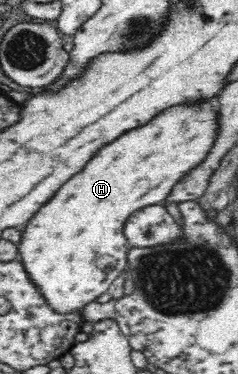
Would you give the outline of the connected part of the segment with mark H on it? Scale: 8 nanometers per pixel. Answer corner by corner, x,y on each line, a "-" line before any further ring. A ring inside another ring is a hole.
215,101
203,102
199,106
175,106
169,108
167,112
161,112
159,118
151,120
151,124
145,124
143,128
125,132
125,136
119,136
119,140
113,140
113,144
103,146
103,150
99,154
95,154
95,160
91,160
91,164
87,164
87,168
83,168
79,172
79,176
73,176
59,192
55,198
51,198
33,218
29,219
25,228
21,230
22,239
17,244
18,258
25,267
25,274
29,275
31,284
39,289
39,295
43,295
43,302
47,303
47,307
59,315
69,315
71,313
81,313
81,310
89,304
95,302
99,296
108,292
109,287
117,280
118,276
105,276
105,272
123,272
128,268
128,249
127,239
123,234
123,226
126,220
135,212
142,210
144,207
149,207
155,204
162,204
167,194
171,192
171,188
191,170
195,165
199,164
205,154
211,150
211,146
215,143
217,135
217,109

